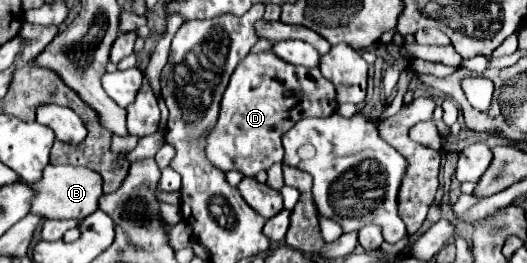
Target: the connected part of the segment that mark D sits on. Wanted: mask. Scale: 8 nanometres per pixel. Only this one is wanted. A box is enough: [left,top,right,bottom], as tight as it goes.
[206,52,338,176]

